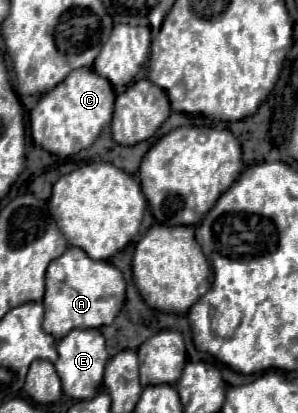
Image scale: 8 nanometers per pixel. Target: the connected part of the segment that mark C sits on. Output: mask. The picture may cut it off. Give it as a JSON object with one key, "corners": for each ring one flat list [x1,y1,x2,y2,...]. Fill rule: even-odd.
{"corners":[[78,68,70,72,62,84,46,92,36,104,36,108,30,112,32,138,46,152,60,156,76,154,92,146,102,128,110,124,112,106,114,106,112,84,90,68]]}

